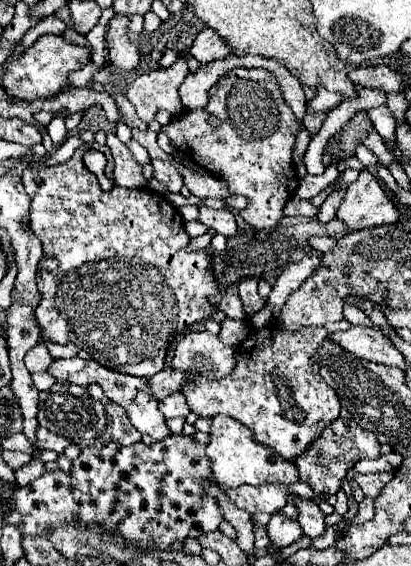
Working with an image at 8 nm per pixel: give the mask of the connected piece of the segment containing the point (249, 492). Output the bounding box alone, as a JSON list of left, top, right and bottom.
[224,482,337,514]

